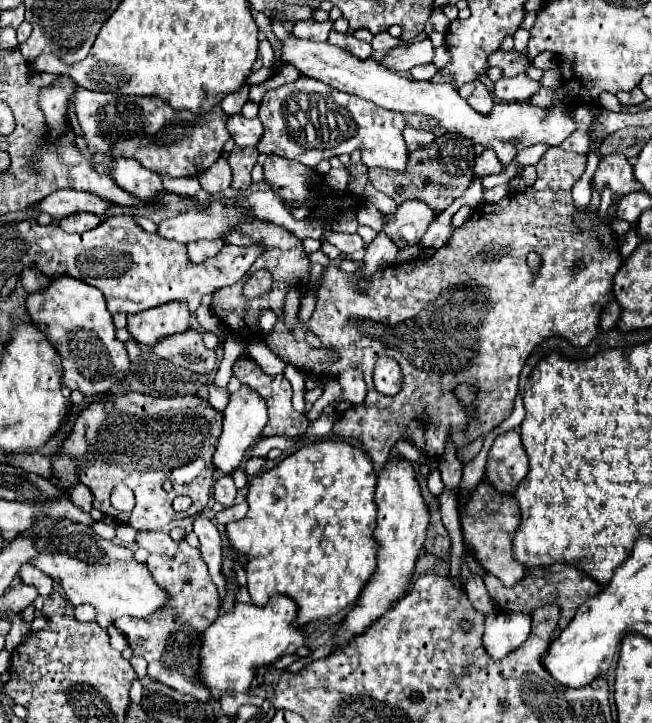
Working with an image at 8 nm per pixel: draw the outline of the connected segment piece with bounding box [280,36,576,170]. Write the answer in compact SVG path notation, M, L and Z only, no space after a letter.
M288 36L286 40L280 40L280 58L284 64L292 64L300 74L322 80L324 84L340 92L356 94L388 110L414 112L414 114L422 114L426 118L440 122L448 132L462 134L474 144L494 150L498 160L504 166L502 170L508 168L508 164L512 162L518 150L540 144L540 142L548 146L560 146L562 140L568 138L576 130L576 122L568 114L564 114L560 108L536 108L528 102L496 104L490 114L474 112L470 104L466 104L466 100L450 84L408 80L394 70L382 68L374 58L360 60L352 56L350 52L328 42L314 42L314 40Z

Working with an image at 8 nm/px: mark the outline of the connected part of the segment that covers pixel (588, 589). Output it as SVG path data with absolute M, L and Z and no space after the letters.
M554 564L548 570L534 570L534 572L528 572L528 576L524 576L518 584L506 588L498 578L494 576L484 576L484 584L486 584L486 590L490 594L490 598L494 600L498 612L524 612L524 614L532 614L536 608L540 606L546 606L546 604L556 604L560 606L560 624L558 628L564 630L570 620L574 618L578 606L582 602L586 602L588 598L596 596L600 592L600 584L596 584L590 576L582 574L580 570L576 570L574 566L568 566L568 564Z

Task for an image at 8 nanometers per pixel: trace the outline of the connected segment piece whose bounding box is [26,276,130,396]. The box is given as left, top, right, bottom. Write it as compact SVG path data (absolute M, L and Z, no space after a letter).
M60 276L46 290L30 294L26 308L30 318L44 326L48 340L62 356L64 382L70 390L78 390L84 396L98 396L110 392L116 382L126 378L130 358L124 344L114 336L112 314L98 288L82 284L82 280L72 280L70 276Z

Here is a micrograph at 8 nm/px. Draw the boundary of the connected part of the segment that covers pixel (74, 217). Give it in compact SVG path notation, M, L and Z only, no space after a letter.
M70 214L70 216L66 216L66 218L62 218L60 220L60 228L64 230L64 232L86 232L86 230L90 230L90 228L96 228L100 222L102 222L104 218L102 216L98 216L98 214Z

